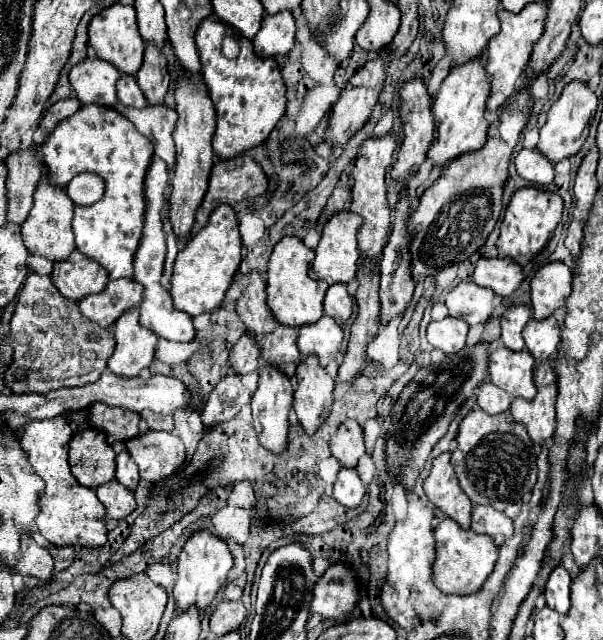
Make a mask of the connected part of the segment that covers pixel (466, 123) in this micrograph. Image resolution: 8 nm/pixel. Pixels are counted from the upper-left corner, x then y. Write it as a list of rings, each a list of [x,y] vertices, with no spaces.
[[[482,56],[470,58],[466,64],[450,68],[432,106],[436,138],[428,150],[428,158],[432,158],[436,166],[446,166],[450,160],[466,152],[480,150],[484,146],[488,134],[488,122],[484,118],[488,96],[490,96],[490,76],[486,72],[486,66],[482,64]]]

